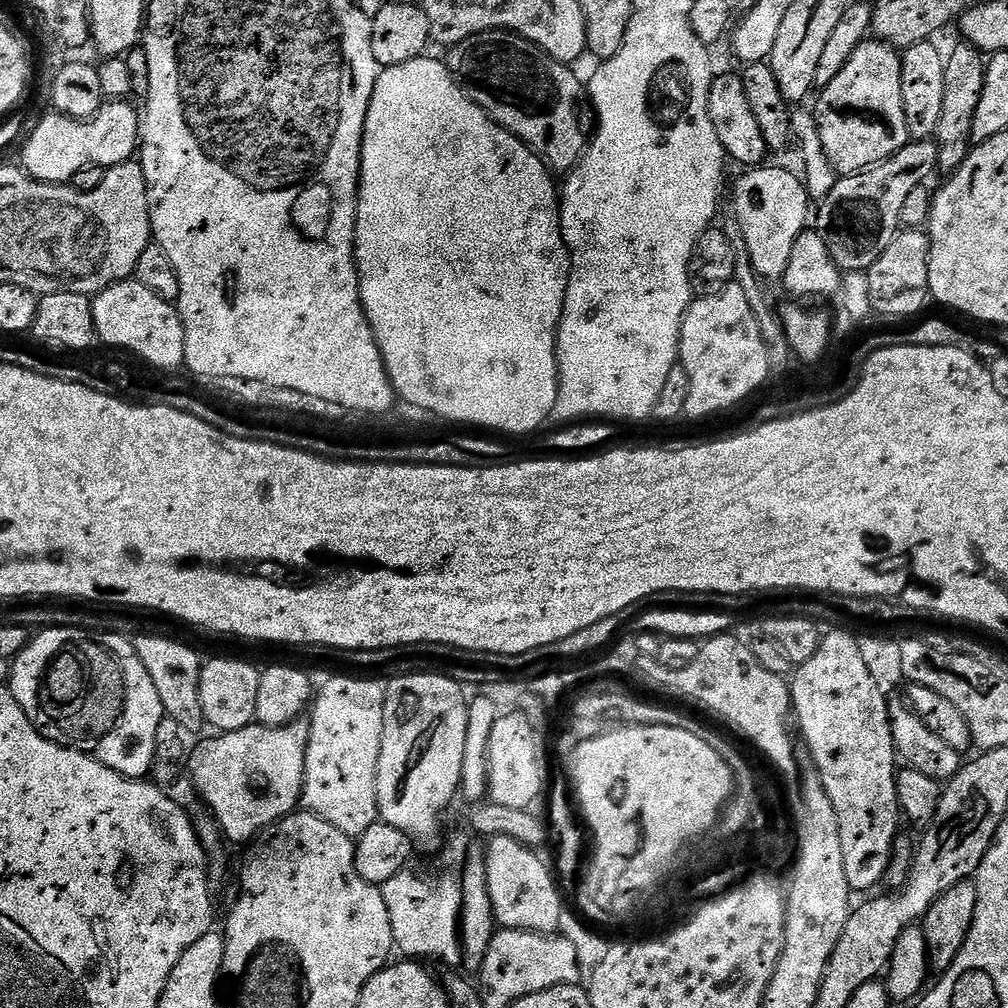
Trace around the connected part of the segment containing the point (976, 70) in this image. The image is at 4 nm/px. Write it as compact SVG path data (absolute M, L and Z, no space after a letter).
M960 42L951 53L947 53L946 95L942 101L942 119L938 121L938 130L934 143L938 150L938 168L944 174L951 174L962 166L970 149L973 147L972 123L974 114L978 114L978 102L982 98L982 90L986 82L986 56L980 49L970 43Z

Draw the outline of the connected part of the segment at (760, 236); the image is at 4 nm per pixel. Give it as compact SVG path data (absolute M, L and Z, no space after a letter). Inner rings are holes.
M756 166L736 184L732 192L732 208L749 246L750 258L756 274L765 281L783 281L790 250L810 224L810 197L804 189L803 179L784 168ZM768 279L768 280L767 280Z

